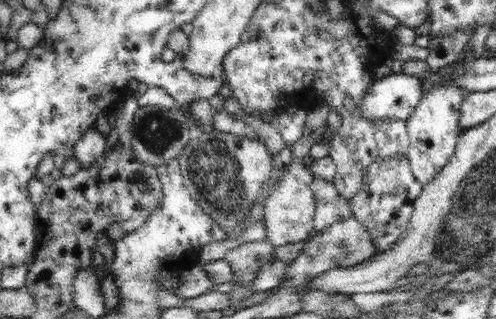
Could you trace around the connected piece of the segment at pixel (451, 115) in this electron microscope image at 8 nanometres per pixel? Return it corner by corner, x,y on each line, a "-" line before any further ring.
464,49
455,62
440,68
437,71
439,78
431,85
425,96
422,96
411,116
406,120
410,142
406,156
409,159
410,172
414,180
422,186
430,184
438,173
441,173
442,167
454,155
458,137
463,132
458,124
458,117
460,117
460,105
467,95
462,88
454,84
454,67
470,59
474,58
466,55
466,49

